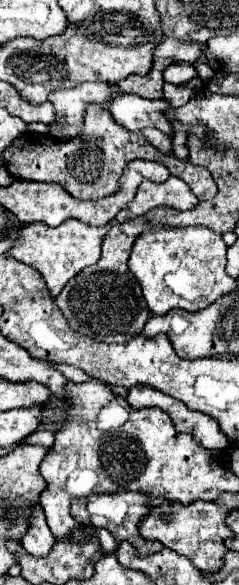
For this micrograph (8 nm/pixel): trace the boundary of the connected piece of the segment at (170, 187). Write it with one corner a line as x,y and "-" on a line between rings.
169,176
165,182
141,182
135,198
129,202
127,208
123,208
115,220
117,222
127,222
135,216
145,214
147,210
155,208
155,206
171,206
177,210
187,210
189,208
189,186
175,178

